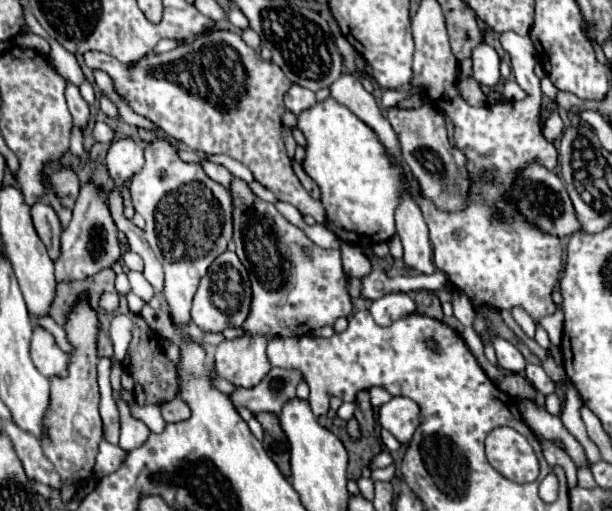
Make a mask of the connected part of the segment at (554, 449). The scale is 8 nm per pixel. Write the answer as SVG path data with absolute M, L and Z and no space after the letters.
M536 435L536 437L538 437L538 441L542 443L546 461L548 461L548 463L550 463L550 461L556 461L556 463L566 471L568 487L574 487L574 485L576 485L576 471L578 471L578 467L576 467L576 463L570 459L570 455L568 455L558 443L552 443L552 441L548 441L548 439L540 437L540 435Z

